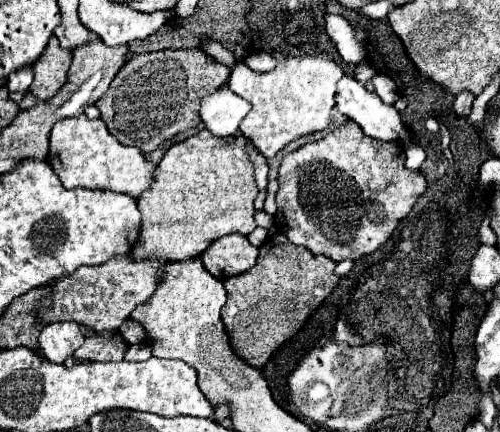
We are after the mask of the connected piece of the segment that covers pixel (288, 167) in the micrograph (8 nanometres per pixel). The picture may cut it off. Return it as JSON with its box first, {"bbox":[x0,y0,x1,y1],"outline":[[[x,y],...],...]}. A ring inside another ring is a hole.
{"bbox":[275,119,427,261],"outline":[[[349,119],[325,135],[325,139],[305,143],[297,151],[287,153],[281,161],[277,181],[275,227],[285,233],[291,243],[303,245],[315,255],[325,255],[333,261],[357,261],[379,249],[427,189],[427,181],[421,171],[405,167],[405,151],[397,141],[373,141],[373,137],[365,137],[361,127]],[[319,179],[323,179],[323,187],[319,187]]]}

